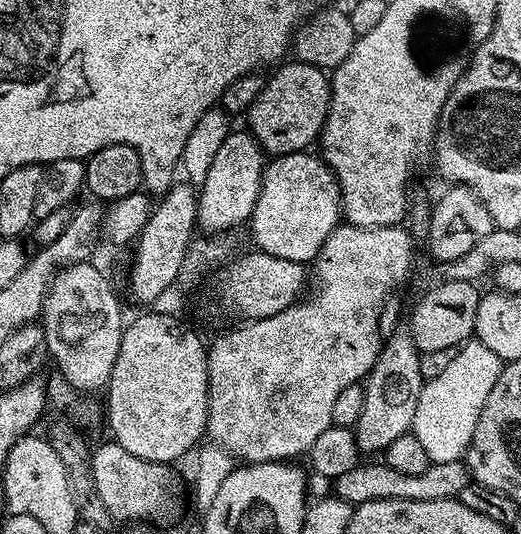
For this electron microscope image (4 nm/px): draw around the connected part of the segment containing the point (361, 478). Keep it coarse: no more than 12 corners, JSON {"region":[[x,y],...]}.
{"region":[[382,460],[333,479],[334,497],[373,500],[458,498],[469,481],[463,460],[432,462],[405,476]]}

